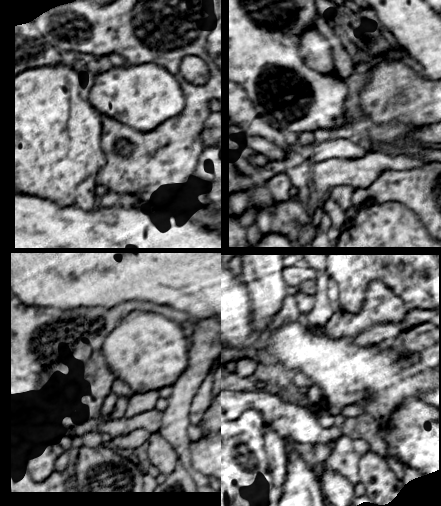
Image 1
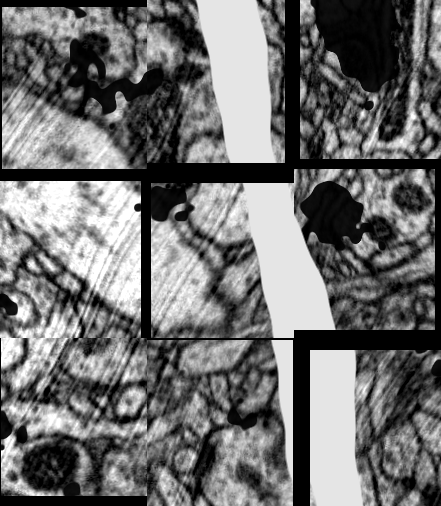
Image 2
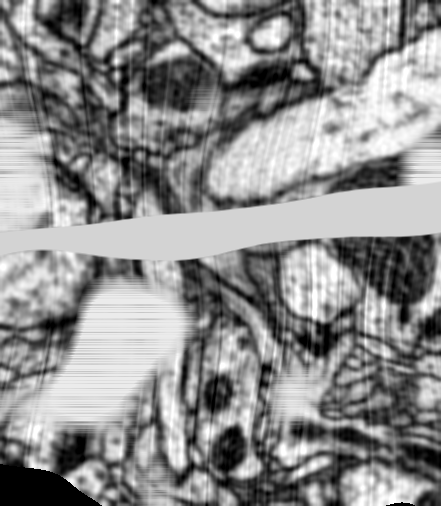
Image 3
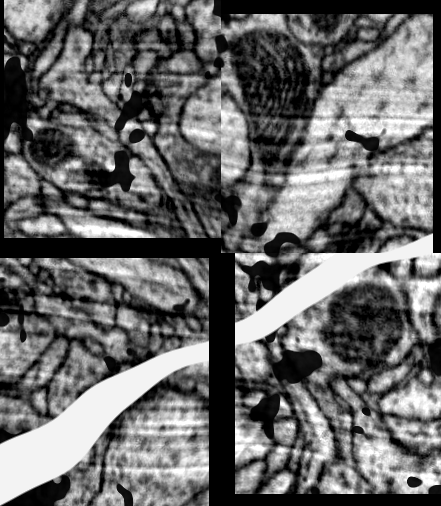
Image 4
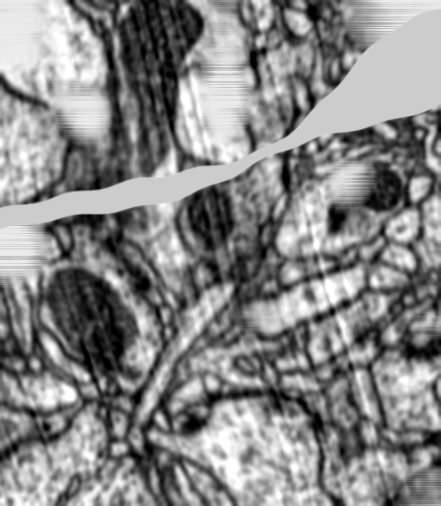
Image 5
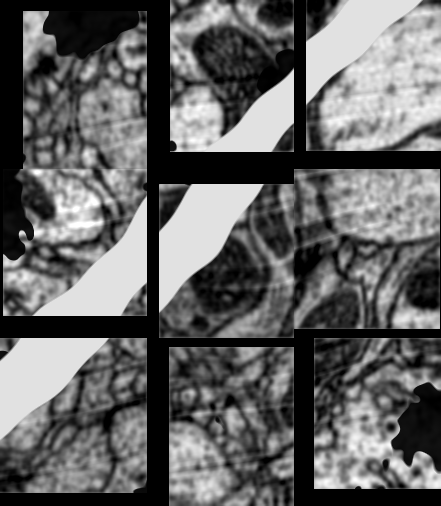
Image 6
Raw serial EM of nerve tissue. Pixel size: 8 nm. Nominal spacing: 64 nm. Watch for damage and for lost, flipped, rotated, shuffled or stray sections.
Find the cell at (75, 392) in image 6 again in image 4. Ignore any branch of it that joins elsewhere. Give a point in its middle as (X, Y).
(49, 364)

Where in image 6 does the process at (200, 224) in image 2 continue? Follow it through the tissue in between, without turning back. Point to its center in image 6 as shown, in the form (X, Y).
(193, 128)

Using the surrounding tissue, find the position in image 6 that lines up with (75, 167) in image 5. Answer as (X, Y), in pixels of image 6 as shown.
(325, 216)

